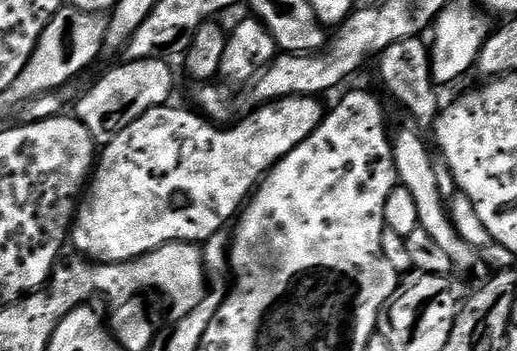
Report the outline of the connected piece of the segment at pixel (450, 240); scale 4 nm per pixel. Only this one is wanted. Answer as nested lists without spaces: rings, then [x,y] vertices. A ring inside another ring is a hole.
[[[409,129],[398,130],[395,134],[393,131],[392,145],[394,147],[394,167],[398,173],[399,183],[404,188],[408,188],[408,193],[413,197],[414,203],[416,203],[418,228],[428,232],[428,236],[432,236],[433,242],[442,251],[448,252],[448,260],[452,260],[455,271],[460,272],[460,270],[463,270],[464,273],[471,274],[475,278],[475,283],[482,284],[490,278],[492,274],[491,267],[488,265],[483,251],[481,249],[478,251],[458,231],[457,224],[450,219],[450,214],[446,211],[447,203],[444,201],[440,188],[436,184],[436,168],[439,163],[436,161],[432,150],[432,155],[430,155],[430,150],[426,147],[425,140],[418,135],[421,133],[417,129]]]

